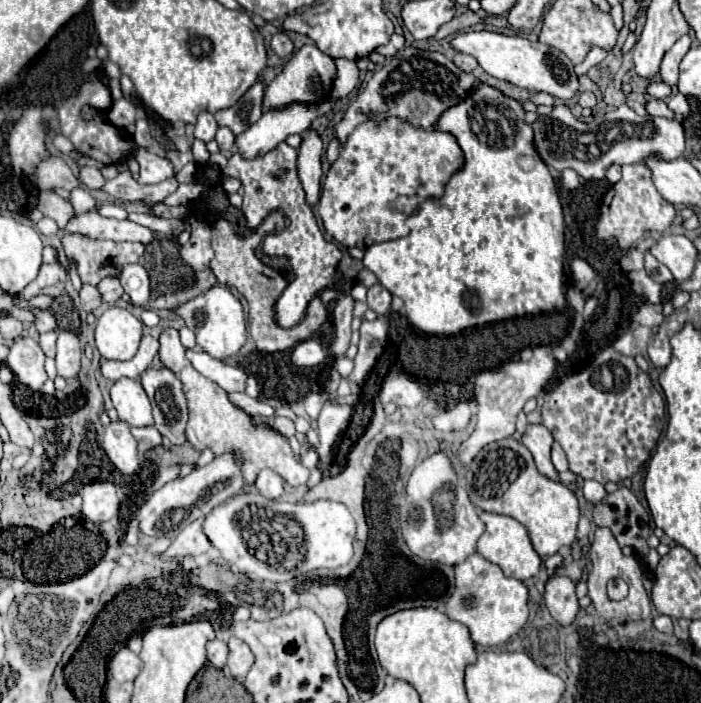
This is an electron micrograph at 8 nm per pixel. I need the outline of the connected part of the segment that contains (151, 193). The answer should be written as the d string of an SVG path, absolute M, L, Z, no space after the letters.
M130 171L120 173L116 179L106 181L102 187L104 193L108 193L110 197L114 197L122 203L130 203L130 201L156 201L156 203L160 203L176 189L178 189L176 177L166 179L162 183L156 183L156 185L140 185L138 181L132 179Z

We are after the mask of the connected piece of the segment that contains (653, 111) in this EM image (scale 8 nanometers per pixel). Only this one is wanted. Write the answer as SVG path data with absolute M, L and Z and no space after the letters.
M648 99L646 101L646 111L648 111L648 115L660 115L660 117L666 117L666 119L674 117L674 113L668 109L668 105L660 99Z

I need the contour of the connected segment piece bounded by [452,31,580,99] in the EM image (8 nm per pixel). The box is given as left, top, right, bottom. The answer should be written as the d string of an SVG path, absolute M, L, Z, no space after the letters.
M468 31L456 35L452 39L452 47L456 51L472 55L488 75L510 81L512 85L528 89L530 93L544 91L558 99L572 99L578 93L580 83L570 59L562 51L552 49L550 45L544 45L540 41L530 41L526 37L500 35L490 31Z

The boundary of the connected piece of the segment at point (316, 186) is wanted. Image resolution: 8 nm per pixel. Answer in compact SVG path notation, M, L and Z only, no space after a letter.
M308 129L298 149L298 177L312 207L320 197L320 177L322 177L320 155L322 155L322 137L316 129Z

